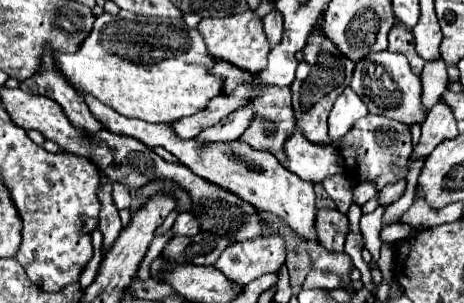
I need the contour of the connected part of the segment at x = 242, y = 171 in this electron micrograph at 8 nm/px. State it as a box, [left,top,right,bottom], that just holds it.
[76,90,352,284]

